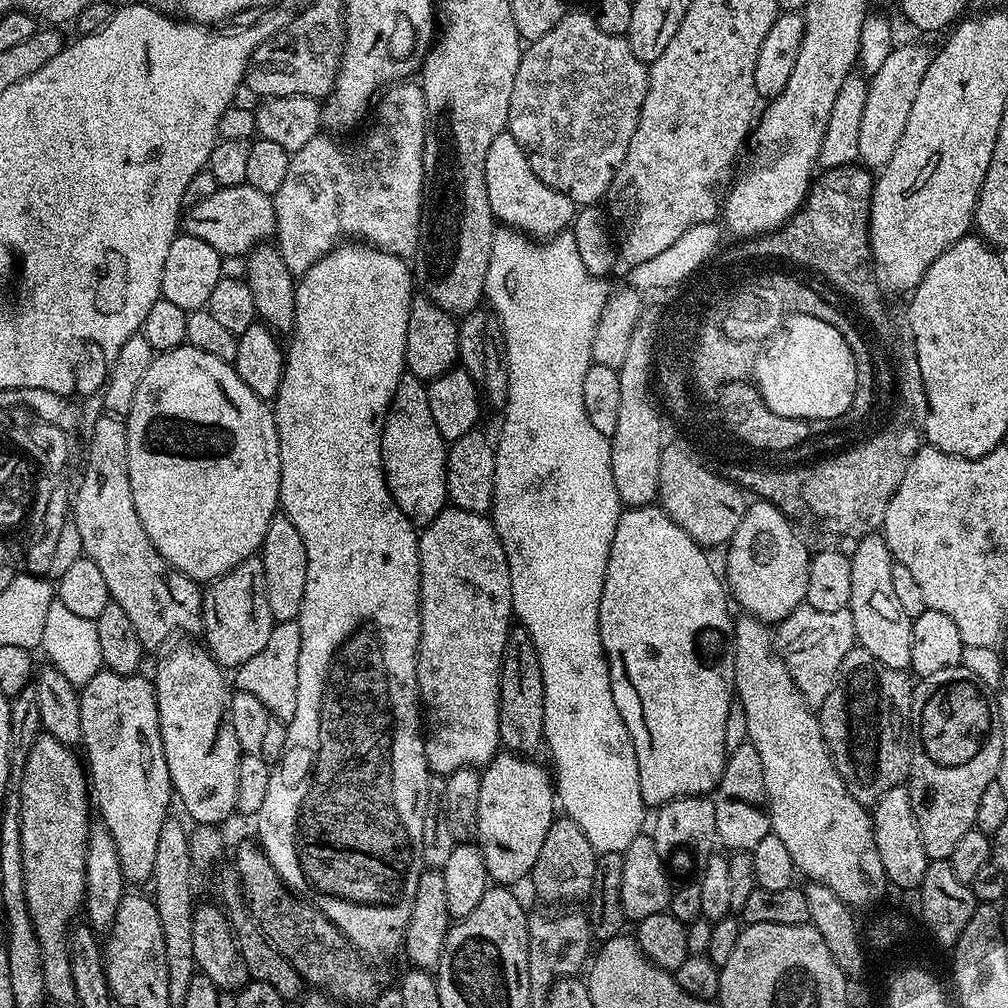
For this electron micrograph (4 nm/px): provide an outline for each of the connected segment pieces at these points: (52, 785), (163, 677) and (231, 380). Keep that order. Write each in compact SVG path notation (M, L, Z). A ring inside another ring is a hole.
M47 734L36 737L24 763L24 771L19 773L20 789L20 829L22 830L22 870L24 871L24 893L26 906L42 946L42 976L44 990L49 1001L56 1004L76 1004L74 977L70 974L70 929L72 919L81 915L84 907L84 887L86 886L86 850L88 846L88 808L90 812L90 780L85 765L75 756L67 744Z
M180 644L177 648L169 647L163 653L165 656L161 658L160 665L156 668L156 676L154 675L156 705L160 715L160 733L166 754L166 766L170 770L172 790L178 797L178 804L188 811L189 818L196 820L192 822L197 825L220 826L228 815L236 812L238 762L242 753L238 746L238 737L234 734L234 726L230 723L230 684L228 688L227 682L224 681L225 673L213 660L207 647L197 644Z
M191 346L172 348L169 352L161 352L153 359L150 370L146 370L146 378L138 385L138 394L134 394L134 406L126 417L128 425L128 473L130 474L130 494L134 494L134 510L138 510L138 518L158 554L166 558L182 574L197 582L211 582L224 576L234 566L238 566L246 558L257 555L264 547L266 530L272 517L280 508L280 447L278 446L278 430L273 409L261 400L246 382L236 373L235 367L222 358L214 358L214 354L206 354L206 350L198 350Z

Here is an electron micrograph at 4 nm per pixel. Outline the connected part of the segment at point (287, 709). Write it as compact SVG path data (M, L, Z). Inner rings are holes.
M281 620L273 623L266 646L254 654L245 664L235 669L235 687L246 694L254 694L266 706L275 719L289 721L298 710L298 650L302 650L300 625L296 620Z

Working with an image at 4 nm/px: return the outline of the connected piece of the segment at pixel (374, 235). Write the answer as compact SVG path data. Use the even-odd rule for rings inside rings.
M397 82L387 89L375 101L374 116L376 121L368 128L364 140L356 140L353 144L343 144L343 139L333 138L328 134L321 134L306 142L302 150L291 153L292 161L290 170L286 170L286 178L282 181L282 186L278 186L276 195L273 199L274 210L276 211L276 229L274 233L274 244L279 249L282 261L286 264L292 275L296 278L303 276L314 262L318 262L326 253L331 252L345 238L355 238L360 242L367 242L374 248L381 248L383 252L389 252L395 256L412 258L420 251L420 217L422 215L422 201L424 199L424 134L428 122L428 111L424 101L424 89L416 82Z

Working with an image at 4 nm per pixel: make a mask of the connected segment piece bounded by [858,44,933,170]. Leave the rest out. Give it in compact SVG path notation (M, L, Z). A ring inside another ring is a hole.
M900 44L892 53L885 55L885 62L877 65L877 72L867 81L868 93L859 127L858 154L869 169L880 170L890 162L894 146L898 146L898 138L902 138L902 130L906 130L922 74L926 74L932 57L933 53L927 52L920 44Z

